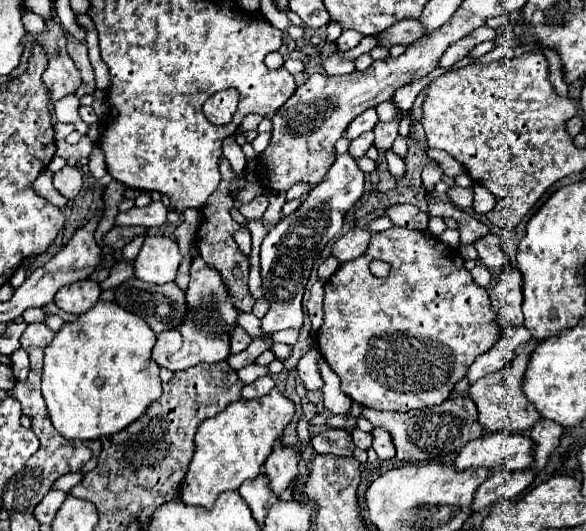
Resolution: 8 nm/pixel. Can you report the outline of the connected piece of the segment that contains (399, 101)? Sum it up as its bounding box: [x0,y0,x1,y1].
[393,69,441,111]

